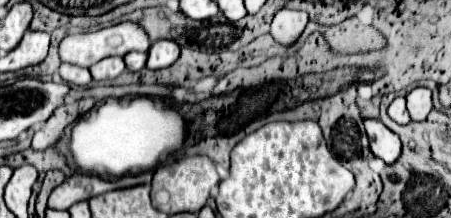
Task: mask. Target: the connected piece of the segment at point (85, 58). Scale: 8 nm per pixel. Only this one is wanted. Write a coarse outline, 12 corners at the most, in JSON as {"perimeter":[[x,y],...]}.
{"perimeter":[[138,23],[66,35],[60,59],[78,67],[148,51]]}

